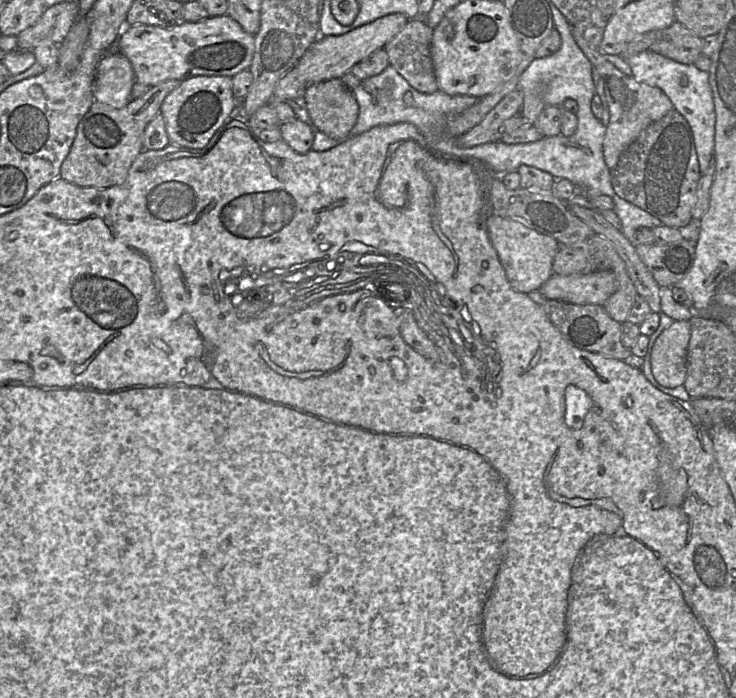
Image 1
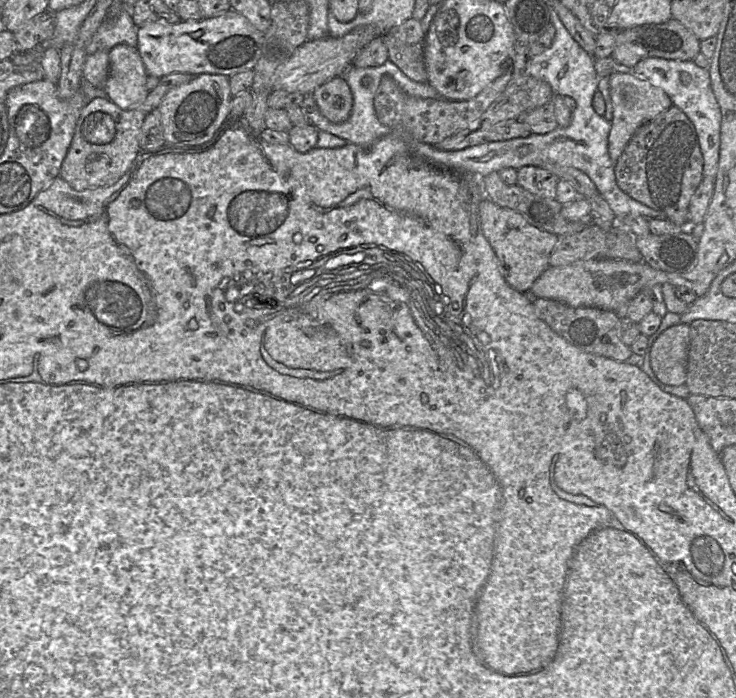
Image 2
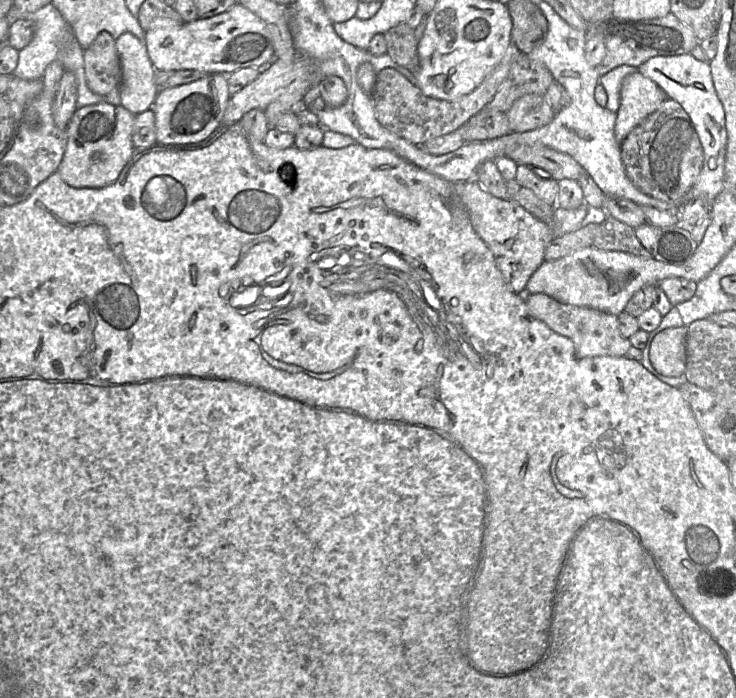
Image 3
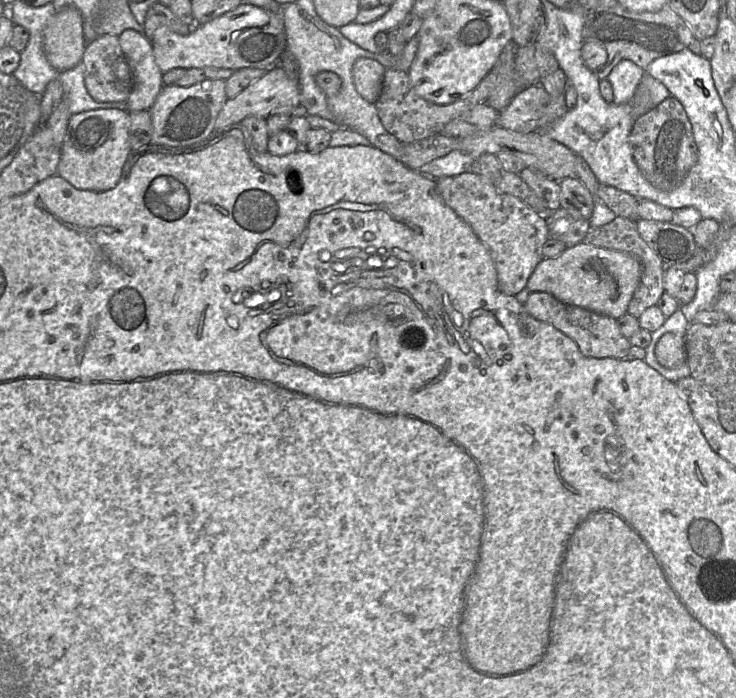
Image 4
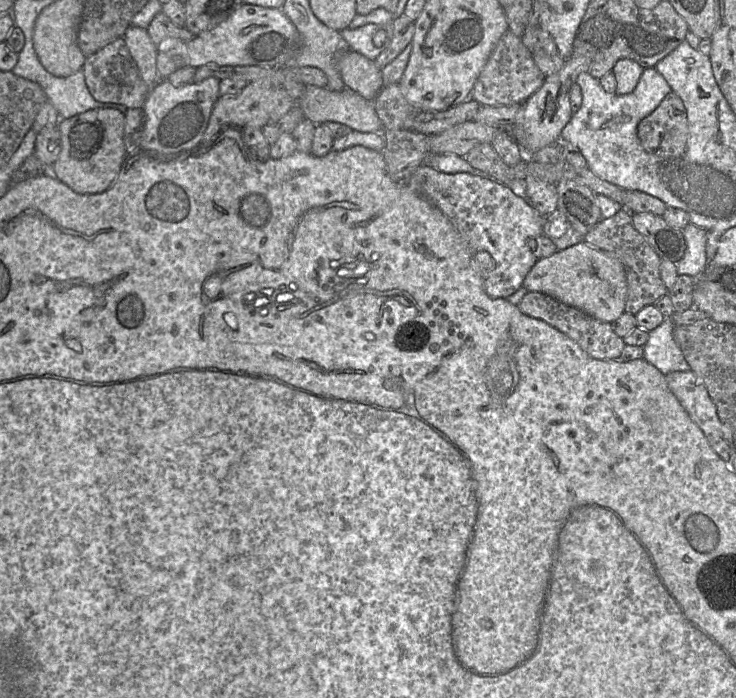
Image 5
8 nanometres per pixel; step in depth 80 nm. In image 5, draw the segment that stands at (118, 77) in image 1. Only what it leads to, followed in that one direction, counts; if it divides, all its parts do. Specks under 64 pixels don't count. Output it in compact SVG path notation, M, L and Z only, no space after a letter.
M132 25L126 30L123 39L150 91L160 81L156 66L157 48L155 44L147 29Z

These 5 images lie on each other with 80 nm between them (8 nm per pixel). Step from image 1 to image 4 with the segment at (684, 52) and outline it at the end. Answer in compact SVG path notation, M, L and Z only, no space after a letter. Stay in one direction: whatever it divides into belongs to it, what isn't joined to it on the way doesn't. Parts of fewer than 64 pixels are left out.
M619 3L607 9L587 12L582 37L583 42L599 43L606 49L606 62L593 71L599 80L606 79L621 60L631 60L646 70L653 60L680 52L695 39L690 26L669 4L658 12L633 12Z

